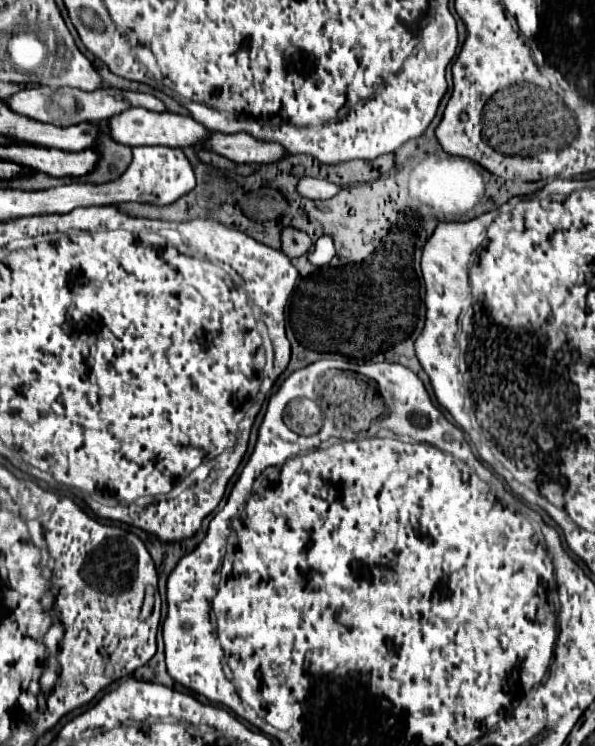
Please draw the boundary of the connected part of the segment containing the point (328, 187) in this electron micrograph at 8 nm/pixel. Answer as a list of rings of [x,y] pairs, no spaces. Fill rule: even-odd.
[[[302,177],[298,183],[298,193],[308,199],[330,199],[330,197],[338,195],[340,189],[342,187],[332,181],[314,179],[314,177]]]

